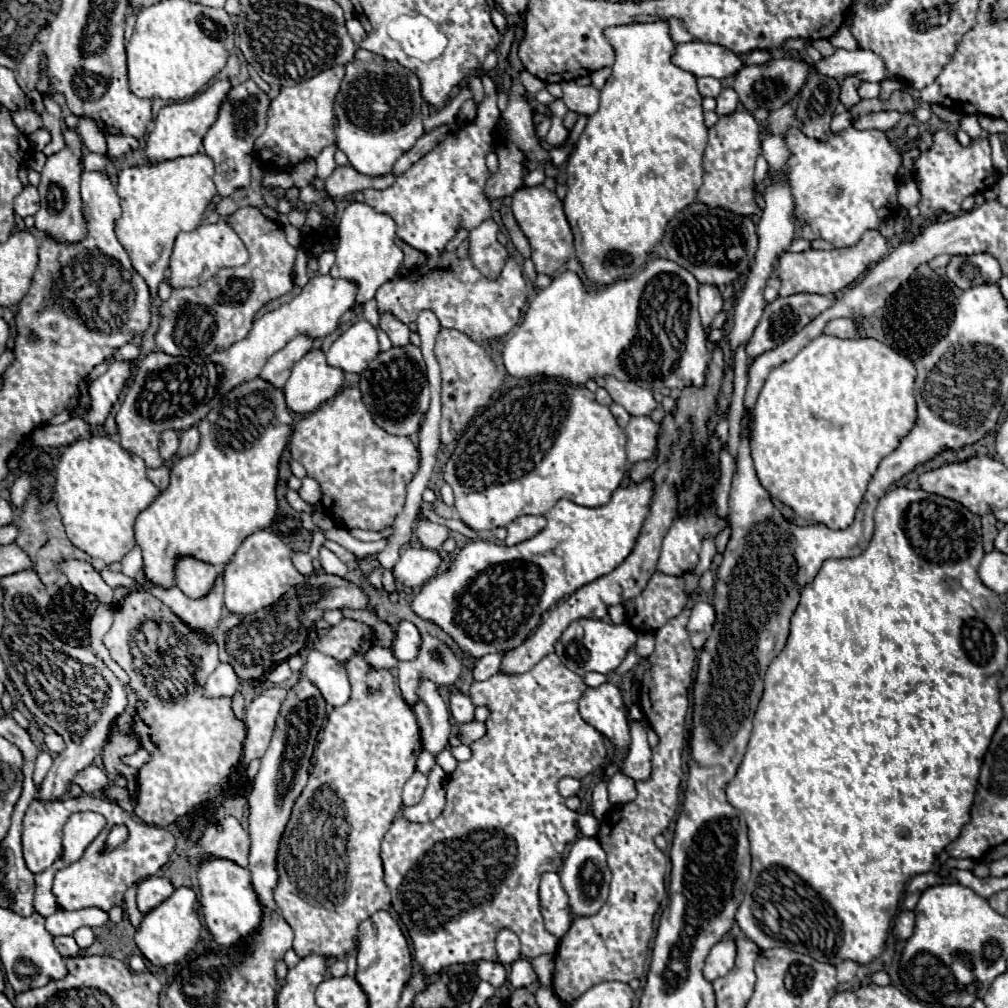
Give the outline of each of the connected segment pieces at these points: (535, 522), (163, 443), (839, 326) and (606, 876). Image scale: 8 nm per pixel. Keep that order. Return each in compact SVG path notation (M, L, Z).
M524 515L514 519L506 529L508 529L508 537L506 537L506 545L518 545L530 537L534 537L536 533L540 533L546 527L546 519L544 517L534 517L534 515Z
M166 431L162 433L160 439L160 455L164 461L170 461L178 451L178 433L176 431Z
M832 319L824 327L824 335L834 335L840 339L852 339L858 335L858 327L852 319Z
M578 837L572 843L572 847L570 847L558 875L560 875L562 887L566 889L566 893L570 897L570 907L574 909L574 913L594 915L606 903L612 873L610 873L610 869L606 865L606 853L604 853L604 849L600 847L600 843L594 837Z

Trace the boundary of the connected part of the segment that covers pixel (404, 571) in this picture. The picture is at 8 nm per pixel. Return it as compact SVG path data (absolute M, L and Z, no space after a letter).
M408 547L402 551L398 563L392 569L396 583L406 587L422 587L438 569L440 565L438 551L422 549L422 547Z

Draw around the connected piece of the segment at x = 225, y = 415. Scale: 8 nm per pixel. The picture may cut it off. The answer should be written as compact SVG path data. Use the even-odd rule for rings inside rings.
M254 379L254 381L246 381L242 385L238 385L238 389L232 389L220 403L218 409L212 409L198 425L198 431L200 431L200 447L196 453L188 455L188 457L182 457L180 461L174 463L172 471L170 471L170 485L152 501L152 505L148 509L144 509L138 517L136 517L136 525L134 525L134 537L136 537L136 545L140 547L142 551L142 557L144 557L144 567L142 567L142 573L144 573L144 579L152 585L158 585L158 587L164 587L164 589L170 589L176 585L176 575L174 575L174 567L176 567L176 561L182 559L182 557L196 557L198 561L204 561L204 563L210 563L210 565L216 565L216 567L222 567L222 565L228 565L232 555L236 553L238 545L254 531L258 529L264 529L264 527L270 527L277 516L277 498L274 495L274 489L276 489L276 479L278 479L278 461L280 461L280 455L288 443L288 437L292 433L292 415L288 413L288 407L284 403L284 393L274 389L272 385L266 385L266 381L262 379Z

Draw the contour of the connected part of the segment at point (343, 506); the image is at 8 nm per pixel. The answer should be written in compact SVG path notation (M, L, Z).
M344 387L336 397L320 405L316 411L308 413L294 425L290 441L292 459L304 465L306 475L316 479L322 487L322 507L332 513L336 507L338 521L346 529L364 529L364 531L382 531L392 525L394 519L402 513L406 501L406 487L418 471L420 455L416 445L408 437L396 437L378 427L372 419L370 409L366 407L358 387Z

